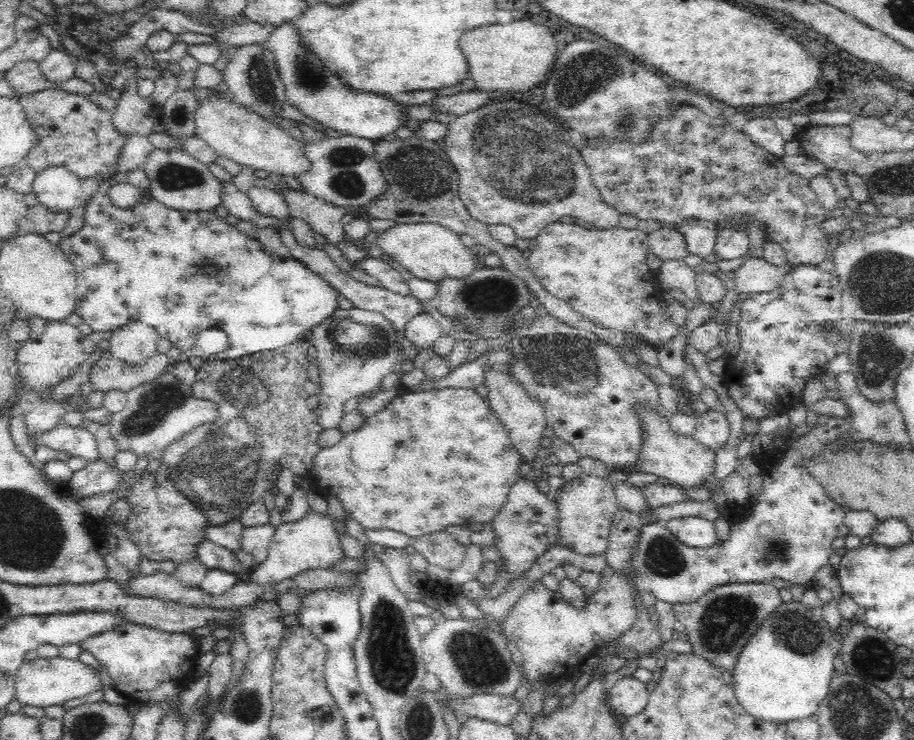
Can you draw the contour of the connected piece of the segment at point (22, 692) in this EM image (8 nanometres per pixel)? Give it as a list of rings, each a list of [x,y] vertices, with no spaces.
[[[58,656],[52,659],[36,659],[20,666],[16,675],[15,699],[23,706],[46,708],[54,704],[62,705],[74,698],[103,689],[100,675],[85,660],[72,661]]]

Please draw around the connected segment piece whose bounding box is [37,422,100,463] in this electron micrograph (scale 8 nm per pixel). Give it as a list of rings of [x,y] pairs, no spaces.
[[[61,422],[50,432],[40,435],[37,444],[48,446],[56,452],[66,452],[70,456],[79,456],[88,463],[100,459],[96,439],[84,426],[71,426]]]

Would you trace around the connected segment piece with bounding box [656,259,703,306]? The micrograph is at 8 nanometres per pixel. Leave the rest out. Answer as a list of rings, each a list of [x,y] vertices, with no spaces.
[[[667,260],[661,265],[659,273],[656,274],[658,287],[668,291],[670,289],[680,290],[686,299],[691,300],[695,306],[703,304],[698,292],[695,278],[697,273],[682,260]]]

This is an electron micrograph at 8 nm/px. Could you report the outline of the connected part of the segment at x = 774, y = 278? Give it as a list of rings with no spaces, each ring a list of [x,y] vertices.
[[[751,257],[735,270],[733,282],[738,293],[767,293],[774,290],[785,275],[783,267],[774,266],[763,258]]]

